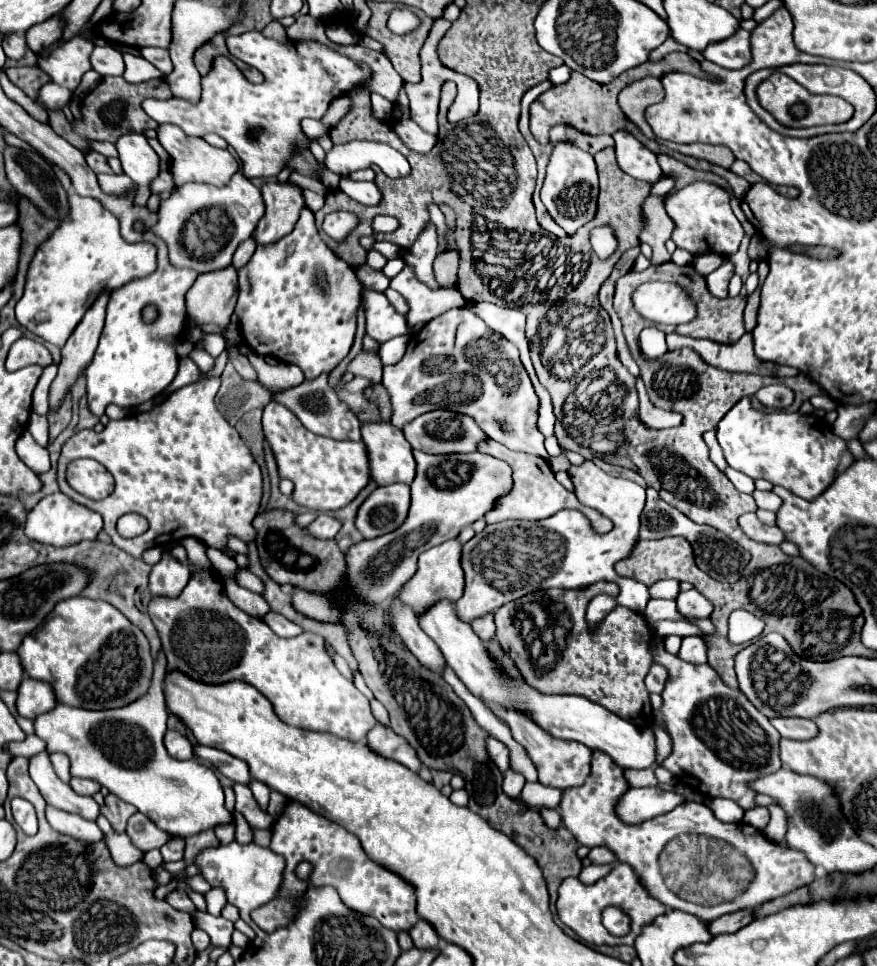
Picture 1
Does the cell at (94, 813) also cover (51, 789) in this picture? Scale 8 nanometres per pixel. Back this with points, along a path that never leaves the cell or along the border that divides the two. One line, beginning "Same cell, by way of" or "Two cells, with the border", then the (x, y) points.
Same cell, by way of (71, 799)

